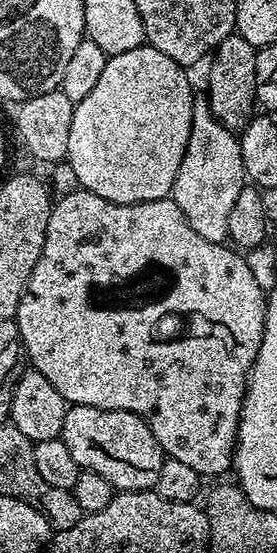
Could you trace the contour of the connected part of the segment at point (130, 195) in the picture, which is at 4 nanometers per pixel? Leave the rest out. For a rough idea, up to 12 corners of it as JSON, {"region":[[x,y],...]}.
{"region":[[145,43],[76,102],[66,161],[121,205],[171,196],[196,100]]}

